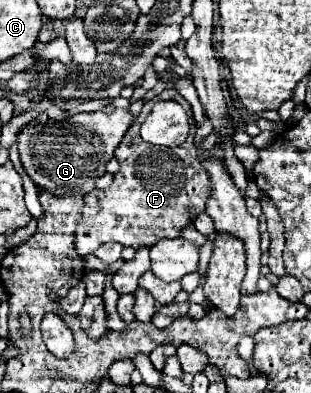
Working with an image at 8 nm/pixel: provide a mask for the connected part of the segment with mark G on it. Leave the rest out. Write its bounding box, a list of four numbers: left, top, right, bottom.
[17,105,133,197]

